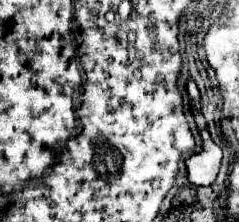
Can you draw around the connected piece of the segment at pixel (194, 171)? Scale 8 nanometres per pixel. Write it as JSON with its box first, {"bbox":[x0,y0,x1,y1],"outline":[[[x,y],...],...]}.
{"bbox":[185,115,221,185],"outline":[[[197,115],[195,123],[199,127],[199,133],[201,133],[201,139],[203,139],[203,149],[201,149],[201,153],[195,153],[195,155],[191,155],[185,161],[187,173],[189,173],[189,181],[193,185],[211,185],[215,181],[217,173],[219,173],[221,149],[209,137],[207,123],[205,123],[203,115]]]}

